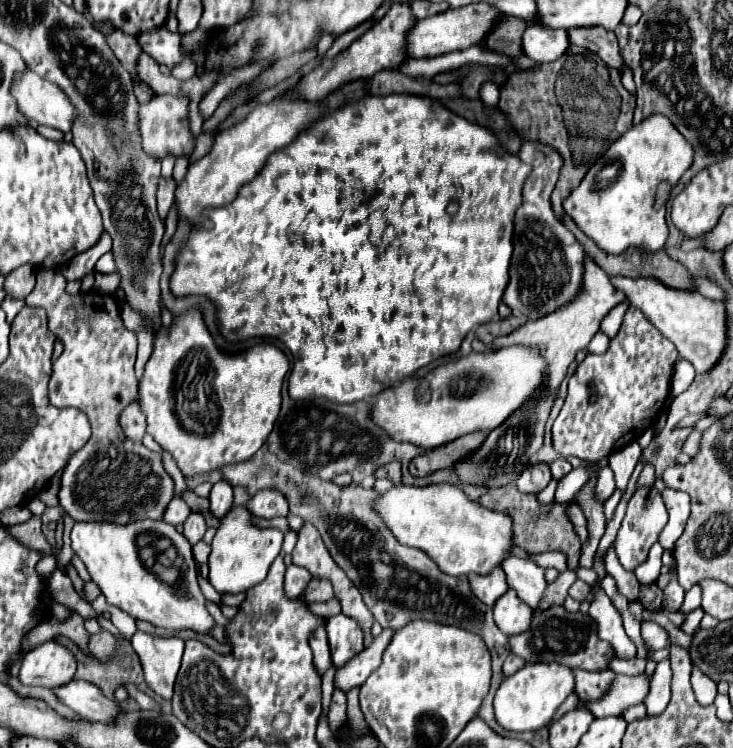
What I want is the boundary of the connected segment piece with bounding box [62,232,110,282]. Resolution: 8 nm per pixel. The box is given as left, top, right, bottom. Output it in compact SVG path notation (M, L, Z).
M104 232L102 238L90 250L74 256L62 274L66 276L68 282L70 280L82 280L86 274L90 274L94 270L94 264L98 262L98 258L104 256L108 250L110 250L110 236L106 236L106 232Z

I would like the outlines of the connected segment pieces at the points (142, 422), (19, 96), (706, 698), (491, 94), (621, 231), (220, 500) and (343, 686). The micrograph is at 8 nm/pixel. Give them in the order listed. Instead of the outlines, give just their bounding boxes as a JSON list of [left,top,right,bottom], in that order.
[[120,402,146,442],[14,70,78,132],[692,668,716,706],[480,84,500,108],[564,114,694,254],[208,480,232,518],[334,630,394,692]]

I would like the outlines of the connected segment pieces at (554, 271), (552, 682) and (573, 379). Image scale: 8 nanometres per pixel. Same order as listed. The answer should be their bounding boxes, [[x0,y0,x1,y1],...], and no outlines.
[[502,144,586,320],[494,664,574,732],[552,306,678,464]]

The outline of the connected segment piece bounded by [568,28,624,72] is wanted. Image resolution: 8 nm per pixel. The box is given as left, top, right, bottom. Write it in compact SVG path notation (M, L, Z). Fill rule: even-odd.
M570 28L568 36L572 44L598 54L610 68L622 72L624 60L620 56L614 32L606 32L604 28Z

